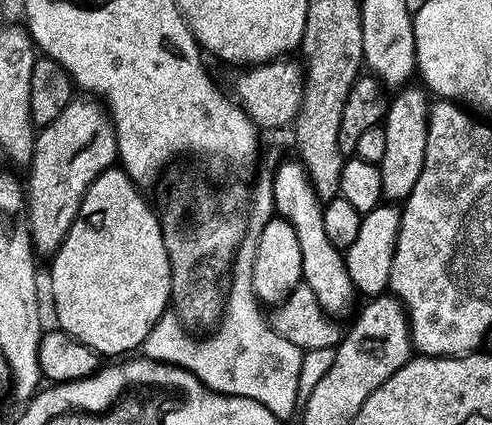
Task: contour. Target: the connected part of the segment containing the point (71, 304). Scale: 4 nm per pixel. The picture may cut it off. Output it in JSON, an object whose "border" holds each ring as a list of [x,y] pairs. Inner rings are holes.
{"border":[[[122,168],[105,169],[88,187],[80,211],[72,227],[68,227],[68,235],[64,235],[60,247],[52,255],[54,262],[50,265],[57,328],[106,359],[133,354],[171,304],[170,260],[164,247],[162,222],[138,189],[141,188]]]}

